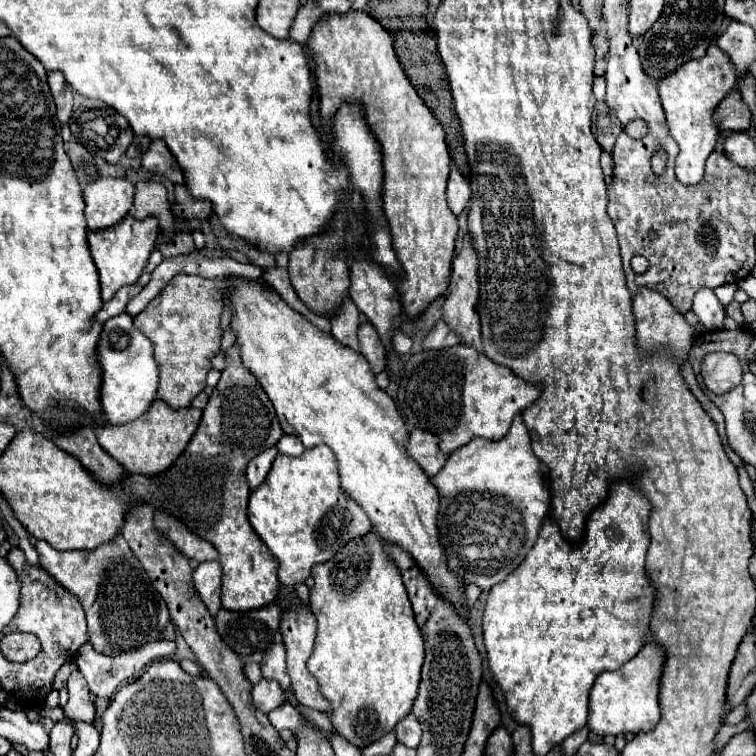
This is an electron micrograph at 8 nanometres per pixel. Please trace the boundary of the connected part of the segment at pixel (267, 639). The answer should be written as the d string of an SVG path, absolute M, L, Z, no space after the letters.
M277 603L267 607L235 613L221 609L215 617L215 625L223 641L239 655L251 655L255 651L265 651L273 641L279 627L283 609Z

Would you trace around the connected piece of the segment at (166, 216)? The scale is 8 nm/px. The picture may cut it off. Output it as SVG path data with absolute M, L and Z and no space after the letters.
M155 179L139 181L135 185L135 199L133 207L129 209L129 215L135 219L145 219L153 215L159 219L163 233L171 233L169 229L173 229L173 213L163 183Z

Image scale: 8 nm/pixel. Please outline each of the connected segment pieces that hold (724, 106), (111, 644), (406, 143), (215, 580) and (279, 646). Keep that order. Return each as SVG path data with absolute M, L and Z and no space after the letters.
M731 91L715 109L715 121L719 123L719 129L725 133L729 129L747 131L751 127L751 111L743 103L739 91Z
M121 533L113 537L109 545L101 545L93 551L57 551L45 541L37 541L35 549L39 553L41 567L83 603L89 641L95 651L103 655L119 655L123 651L137 649L149 641L157 641L163 627L171 621L165 601L153 589L151 579L139 559L131 553Z
M349 11L347 15L331 15L327 21L319 21L309 39L307 51L309 67L319 91L319 115L327 121L327 131L331 131L331 121L343 103L357 103L365 109L367 125L373 137L379 141L383 151L383 215L387 217L387 225L391 229L393 249L399 257L403 277L395 277L403 309L407 317L419 317L429 303L433 303L439 295L447 293L447 285L451 279L451 261L455 251L457 237L457 217L451 213L445 197L447 177L449 177L449 151L445 143L445 131L423 103L423 99L415 93L409 83L405 71L401 69L397 55L393 51L393 37L367 13Z
M205 561L193 571L193 585L209 609L211 617L221 609L221 565L219 561Z
M273 643L261 661L263 677L265 679L275 679L283 689L291 687L291 679L287 677L287 663L285 663L285 649L283 643Z

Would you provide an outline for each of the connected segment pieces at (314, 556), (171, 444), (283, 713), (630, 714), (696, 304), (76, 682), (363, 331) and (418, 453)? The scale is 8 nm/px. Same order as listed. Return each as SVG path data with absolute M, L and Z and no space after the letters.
M327 445L305 449L299 457L279 453L263 485L251 491L249 523L279 561L279 581L289 589L305 583L313 565L325 563L347 541L371 531L365 511L341 489L337 461Z
M157 399L151 409L135 419L129 421L127 425L101 425L95 429L99 445L119 463L127 467L129 473L137 475L155 475L163 473L167 467L177 461L179 453L187 449L191 437L195 435L195 429L199 427L203 411L195 407L185 407L185 409L171 409L165 401Z
M285 703L285 705L277 707L275 711L269 712L268 719L277 731L291 729L293 735L297 735L297 729L301 729L301 719L297 715L297 709L293 705L289 705L289 703Z
M647 643L617 671L603 671L589 697L589 729L597 735L619 735L651 731L659 723L659 673L663 673L663 649Z
M699 289L693 297L693 313L699 317L699 323L709 329L721 329L725 319L725 310L712 289Z
M79 671L69 677L67 691L69 691L69 701L63 709L65 717L71 717L73 721L95 723L95 703L89 699L87 683L83 681L83 675Z
M363 323L359 327L359 351L369 361L373 373L381 373L385 369L385 347L371 323Z
M415 429L407 443L409 455L425 469L429 477L433 477L447 461L447 455L439 449L439 437L427 433L425 429Z

